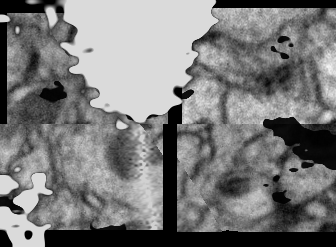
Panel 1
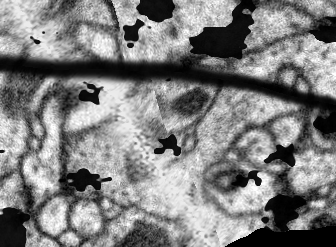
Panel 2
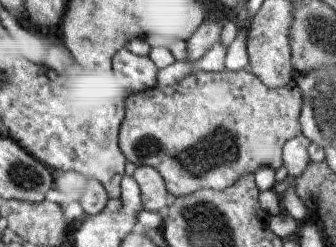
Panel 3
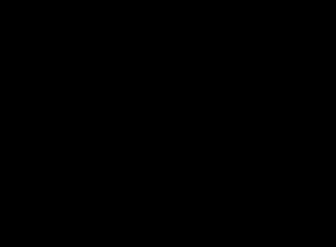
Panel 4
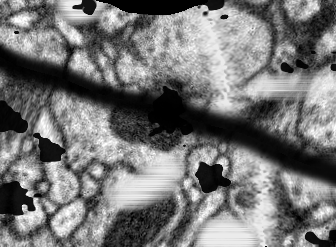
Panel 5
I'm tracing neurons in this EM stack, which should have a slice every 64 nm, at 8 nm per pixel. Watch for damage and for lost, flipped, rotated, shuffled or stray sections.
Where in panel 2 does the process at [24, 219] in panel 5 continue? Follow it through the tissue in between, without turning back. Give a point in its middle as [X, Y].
[43, 174]

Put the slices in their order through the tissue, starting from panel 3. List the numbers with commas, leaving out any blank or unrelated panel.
3, 5, 1, 2

